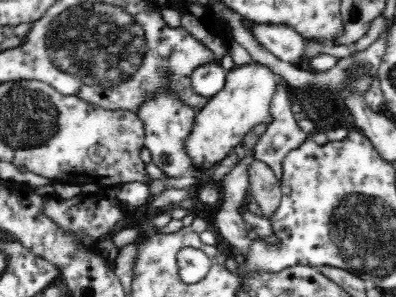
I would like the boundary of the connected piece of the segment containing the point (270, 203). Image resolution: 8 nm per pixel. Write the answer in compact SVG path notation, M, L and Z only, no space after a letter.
M255 159L249 167L249 193L261 208L261 216L272 220L279 210L282 200L279 179L274 170L266 163Z

